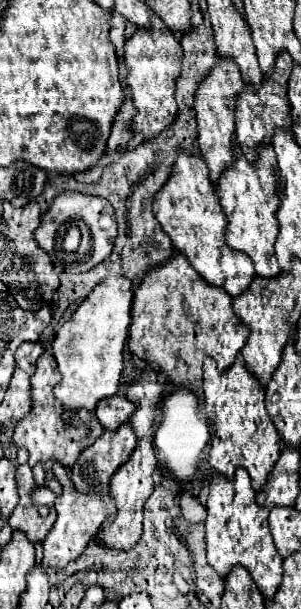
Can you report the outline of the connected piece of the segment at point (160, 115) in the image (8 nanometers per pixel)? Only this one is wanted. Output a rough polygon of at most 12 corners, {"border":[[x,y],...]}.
{"border":[[153,16],[125,42],[133,130],[177,118],[181,44]]}

